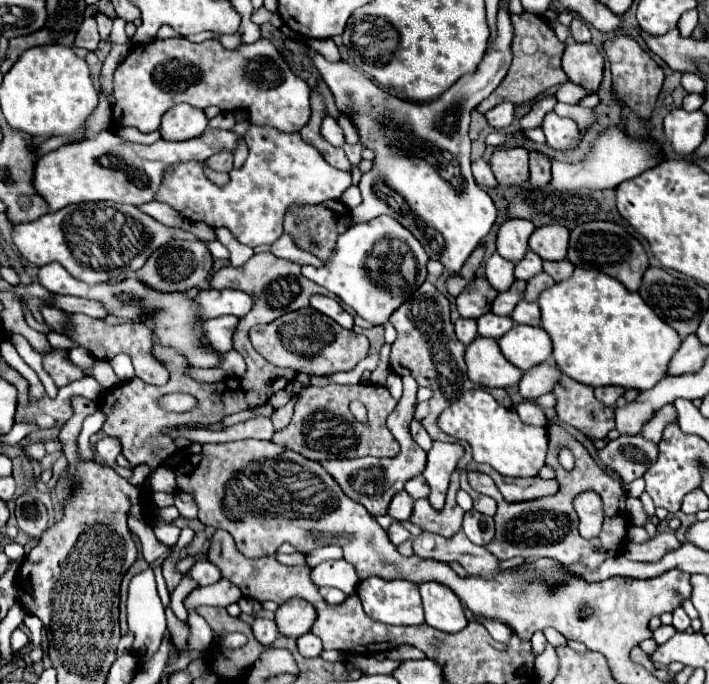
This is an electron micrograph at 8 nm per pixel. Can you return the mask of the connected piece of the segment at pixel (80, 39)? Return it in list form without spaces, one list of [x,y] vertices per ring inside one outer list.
[[[85,19],[77,37],[75,37],[75,47],[83,47],[89,51],[95,51],[99,45],[99,31],[97,31],[97,23],[93,19]]]

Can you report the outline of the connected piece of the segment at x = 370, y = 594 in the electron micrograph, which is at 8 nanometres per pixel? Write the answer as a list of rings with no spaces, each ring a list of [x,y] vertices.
[[[369,577],[359,581],[357,597],[365,613],[387,625],[421,625],[423,605],[419,585],[405,579],[387,581],[383,577]]]

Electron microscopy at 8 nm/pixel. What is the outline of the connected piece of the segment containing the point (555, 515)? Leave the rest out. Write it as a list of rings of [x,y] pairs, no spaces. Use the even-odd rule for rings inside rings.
[[[549,421],[549,451],[547,451],[547,465],[557,471],[557,481],[561,485],[559,493],[555,497],[545,497],[539,501],[525,501],[525,503],[507,503],[503,501],[499,489],[495,487],[493,479],[489,475],[483,475],[479,471],[469,471],[467,481],[471,489],[491,495],[497,501],[497,513],[495,513],[495,537],[487,547],[489,553],[493,553],[499,559],[511,559],[511,557],[551,557],[557,559],[563,565],[571,565],[575,561],[583,561],[589,569],[595,569],[595,565],[601,565],[607,557],[615,557],[625,543],[627,535],[627,515],[625,515],[625,491],[619,481],[615,481],[609,473],[605,473],[589,455],[589,451],[573,439],[563,427]],[[565,447],[575,457],[575,467],[571,471],[563,469],[559,463],[559,449]],[[583,491],[595,491],[601,495],[603,501],[603,529],[601,535],[595,539],[583,539],[577,531],[579,517],[573,509],[575,495]]]

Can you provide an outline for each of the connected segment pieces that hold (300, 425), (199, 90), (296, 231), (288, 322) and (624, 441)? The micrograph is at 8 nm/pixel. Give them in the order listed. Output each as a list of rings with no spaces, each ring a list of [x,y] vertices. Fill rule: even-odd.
[[[329,383],[323,387],[305,387],[301,391],[299,401],[295,403],[295,413],[291,423],[283,429],[277,431],[271,441],[277,445],[283,445],[287,449],[293,449],[295,453],[301,453],[307,459],[315,459],[315,461],[323,461],[323,459],[353,459],[353,457],[365,457],[365,455],[373,455],[373,457],[395,457],[399,453],[399,443],[397,439],[391,435],[391,431],[385,425],[387,415],[395,409],[397,401],[391,397],[391,393],[387,391],[387,387],[381,385],[339,385],[339,383]],[[351,401],[361,401],[367,407],[367,423],[359,423],[351,411],[349,411],[349,403]]]
[[[183,37],[155,39],[147,45],[133,47],[129,57],[117,67],[113,85],[117,99],[113,105],[115,125],[133,125],[143,133],[159,129],[165,111],[177,103],[189,103],[199,109],[217,105],[221,111],[249,111],[255,125],[271,125],[283,133],[301,131],[311,117],[309,87],[287,67],[279,51],[267,39],[259,39],[253,45],[243,45],[233,51],[223,49],[217,39],[207,39],[203,43],[191,43]]]
[[[327,201],[325,205],[293,205],[285,217],[285,233],[305,251],[317,255],[321,261],[331,255],[339,233],[347,229],[349,209],[341,201]]]
[[[307,307],[295,313],[287,313],[273,321],[271,325],[253,327],[249,331],[249,339],[259,355],[263,355],[269,363],[277,367],[291,367],[299,373],[313,375],[333,375],[339,371],[353,369],[361,359],[367,357],[369,341],[365,335],[347,331],[327,315]]]
[[[621,435],[599,451],[601,461],[621,475],[623,485],[643,477],[643,473],[657,461],[657,455],[657,443],[647,441],[641,435]]]

